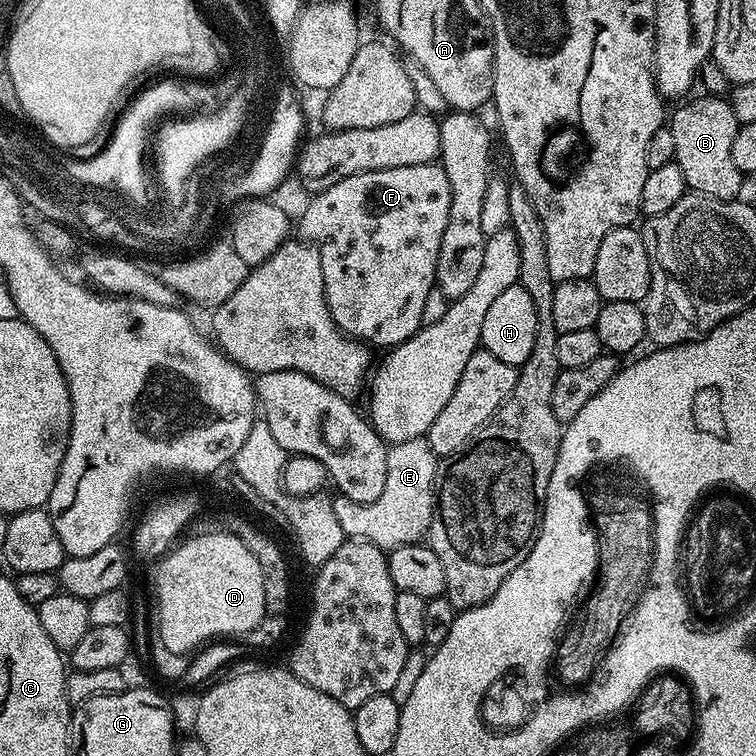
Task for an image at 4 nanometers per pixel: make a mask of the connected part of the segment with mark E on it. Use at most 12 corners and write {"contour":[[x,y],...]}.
{"contour":[[427,439],[388,449],[374,502],[332,500],[345,537],[419,544],[436,516]]}

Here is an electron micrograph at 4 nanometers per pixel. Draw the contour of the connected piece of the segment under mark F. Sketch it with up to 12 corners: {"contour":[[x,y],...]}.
{"contour":[[439,163],[315,193],[330,318],[391,350],[422,326],[450,218]]}

